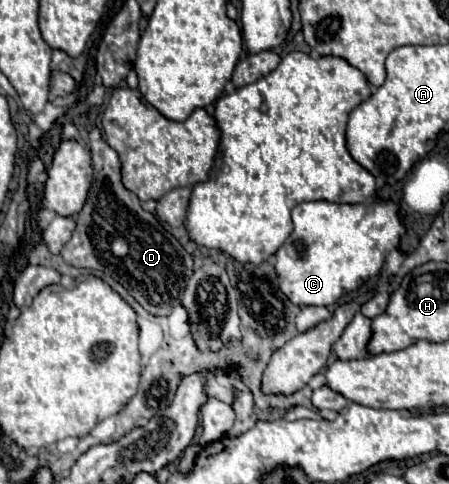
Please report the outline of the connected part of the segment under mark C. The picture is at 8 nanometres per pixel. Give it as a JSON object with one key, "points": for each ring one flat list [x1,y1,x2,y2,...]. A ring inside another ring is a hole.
{"points":[[308,201,300,203,292,209,294,231,284,241,284,245,276,251,276,273,282,293,296,305,330,305,338,303,348,293,356,291,364,281,374,277,386,255,400,243,404,235,404,223,400,217,400,207,394,201,374,201,374,205,346,205,346,203,330,203,330,201]]}

